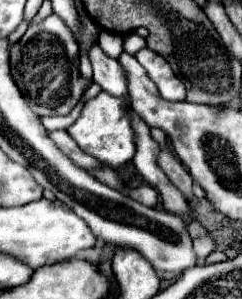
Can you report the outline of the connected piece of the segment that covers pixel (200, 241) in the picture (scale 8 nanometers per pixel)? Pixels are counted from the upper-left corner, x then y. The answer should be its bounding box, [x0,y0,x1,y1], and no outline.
[194,236,214,264]

